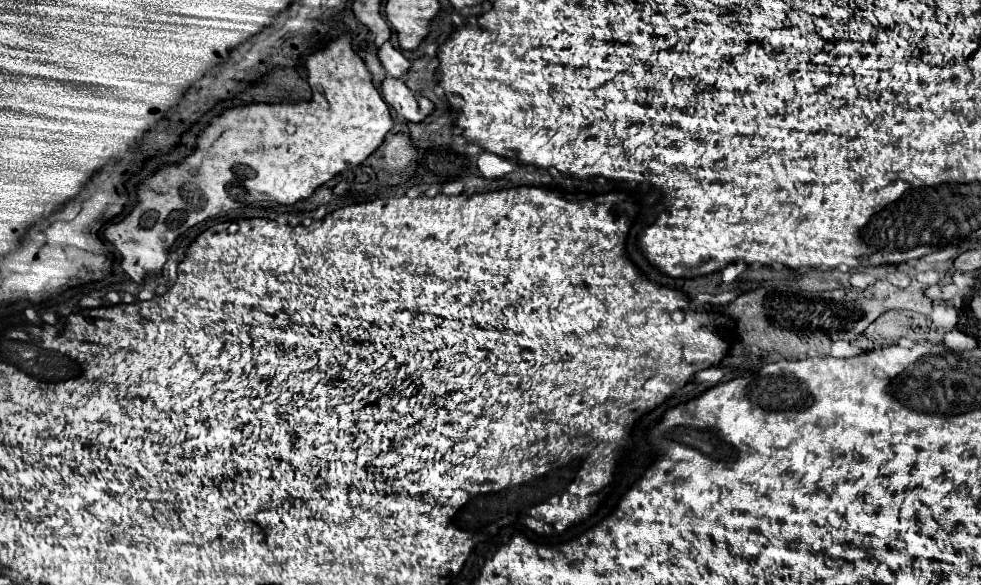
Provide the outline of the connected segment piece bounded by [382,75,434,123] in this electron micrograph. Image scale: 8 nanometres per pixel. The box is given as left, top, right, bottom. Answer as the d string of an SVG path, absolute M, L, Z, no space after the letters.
M386 75L386 79L382 81L382 95L386 99L386 103L390 107L394 107L400 115L404 115L408 121L422 121L424 117L428 117L434 109L434 105L424 97L424 107L418 105L418 95L412 93L404 81L394 79L390 75Z

